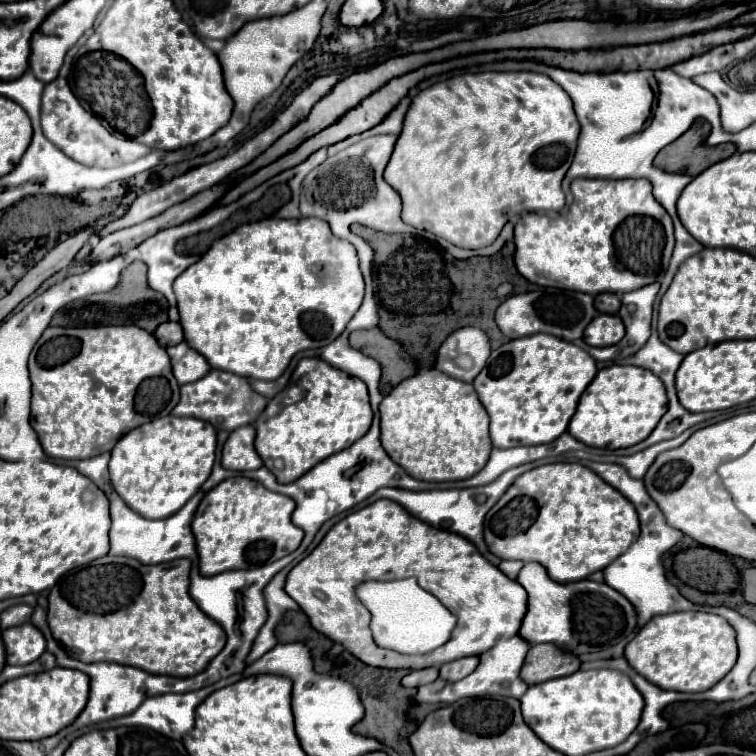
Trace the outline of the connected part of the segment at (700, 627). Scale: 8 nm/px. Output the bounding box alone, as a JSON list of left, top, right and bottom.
[625,612,737,692]

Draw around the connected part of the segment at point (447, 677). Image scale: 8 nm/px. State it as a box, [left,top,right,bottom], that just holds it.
[439,656,479,684]

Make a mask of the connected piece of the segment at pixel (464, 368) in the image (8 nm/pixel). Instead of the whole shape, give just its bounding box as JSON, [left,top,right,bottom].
[435,328,489,382]

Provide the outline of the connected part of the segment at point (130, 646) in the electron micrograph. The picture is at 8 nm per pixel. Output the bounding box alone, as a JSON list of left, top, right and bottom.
[49,556,223,676]

